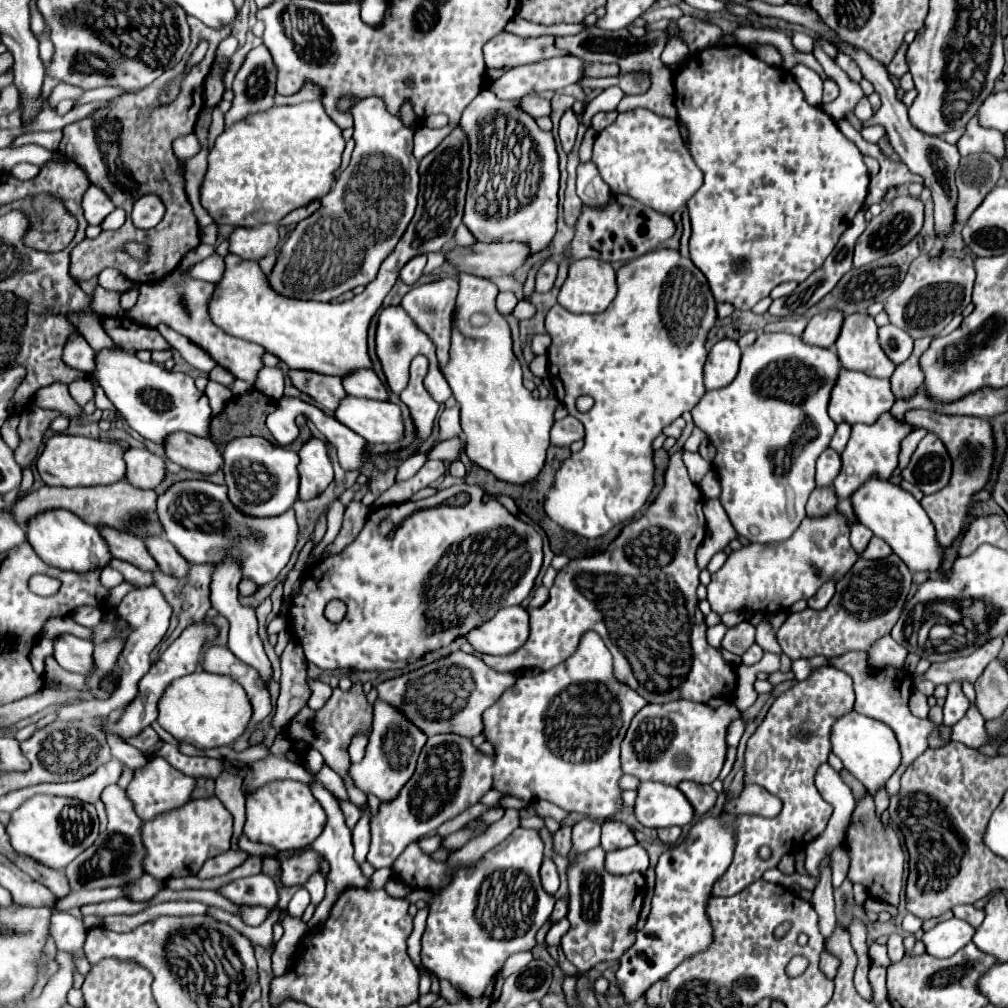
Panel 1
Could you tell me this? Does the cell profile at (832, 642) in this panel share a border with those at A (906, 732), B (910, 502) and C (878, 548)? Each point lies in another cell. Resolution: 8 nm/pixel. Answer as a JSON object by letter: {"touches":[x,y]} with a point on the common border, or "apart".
{"A":{"touches":[846,653]},"B":{"touches":[903,562]},"C":{"touches":[875,559]}}

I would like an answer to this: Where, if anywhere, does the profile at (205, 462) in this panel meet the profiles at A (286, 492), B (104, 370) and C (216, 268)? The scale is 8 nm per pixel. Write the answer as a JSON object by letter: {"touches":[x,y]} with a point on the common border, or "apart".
{"A":{"touches":[223,458]},"B":{"touches":[184,432]},"C":"apart"}

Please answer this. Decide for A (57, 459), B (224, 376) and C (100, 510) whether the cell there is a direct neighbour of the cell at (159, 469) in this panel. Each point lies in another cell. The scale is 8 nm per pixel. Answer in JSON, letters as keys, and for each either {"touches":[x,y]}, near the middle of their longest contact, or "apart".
{"A":{"touches":[125,463]},"B":"apart","C":{"touches":[137,486]}}

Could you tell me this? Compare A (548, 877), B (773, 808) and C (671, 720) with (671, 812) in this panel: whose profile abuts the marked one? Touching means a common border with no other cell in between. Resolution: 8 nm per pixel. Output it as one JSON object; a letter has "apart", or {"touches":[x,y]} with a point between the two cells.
{"A":"apart","B":"apart","C":{"touches":[660,782]}}

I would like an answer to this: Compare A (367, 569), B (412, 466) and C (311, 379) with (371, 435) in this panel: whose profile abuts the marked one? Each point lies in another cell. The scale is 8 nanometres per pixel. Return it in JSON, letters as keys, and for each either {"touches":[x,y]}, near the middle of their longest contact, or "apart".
{"A":"apart","B":"apart","C":{"touches":[340,404]}}

